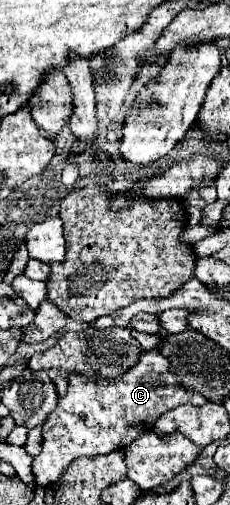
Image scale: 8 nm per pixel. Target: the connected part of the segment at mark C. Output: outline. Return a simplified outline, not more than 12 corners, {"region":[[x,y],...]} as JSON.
{"region":[[159,352],[119,380],[73,372],[43,424],[39,486],[195,404]]}

